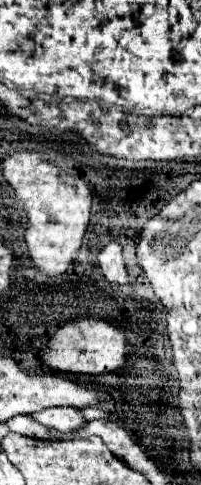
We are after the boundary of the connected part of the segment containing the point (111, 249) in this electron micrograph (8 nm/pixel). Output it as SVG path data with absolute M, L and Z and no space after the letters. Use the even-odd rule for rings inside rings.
M110 241L96 259L104 279L108 283L116 283L116 285L126 285L128 283L128 271L124 267L124 259L122 259L122 247L118 241Z

